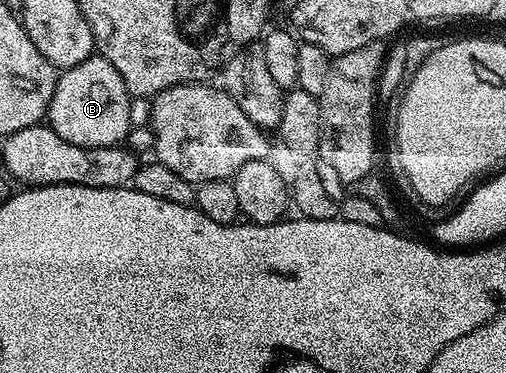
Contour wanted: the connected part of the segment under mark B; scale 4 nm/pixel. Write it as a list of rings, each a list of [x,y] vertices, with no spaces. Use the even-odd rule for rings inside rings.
[[[92,56],[85,59],[81,64],[62,71],[55,79],[55,91],[51,97],[51,103],[47,109],[46,121],[53,132],[61,136],[61,140],[69,140],[69,144],[77,144],[81,148],[105,148],[106,146],[118,146],[124,140],[123,137],[133,130],[130,120],[130,104],[132,99],[127,93],[125,84],[109,64],[109,60]]]

